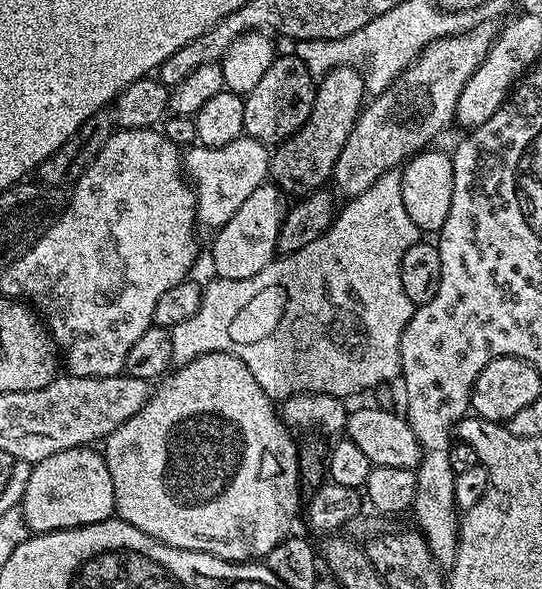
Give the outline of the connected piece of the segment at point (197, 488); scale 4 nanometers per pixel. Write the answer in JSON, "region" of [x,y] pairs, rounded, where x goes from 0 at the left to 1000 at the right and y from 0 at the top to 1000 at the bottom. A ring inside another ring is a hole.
{"region":[[[375,599],[356,613],[341,613],[330,623],[319,625],[275,666],[268,688],[247,705],[240,705],[240,711],[232,711],[190,750],[188,767],[196,793],[203,793],[203,813],[210,813],[212,876],[314,929],[386,939],[402,949],[445,956],[465,956],[474,949],[493,947],[494,939],[506,935],[506,929],[513,929],[513,922],[520,922],[541,903],[539,890],[546,885],[546,869],[552,864],[555,869],[557,864],[550,756],[546,749],[539,750],[537,740],[541,742],[541,737],[518,715],[504,676],[494,674],[483,657],[476,657],[476,647],[469,643],[469,637],[461,637],[461,623],[454,623],[446,610],[428,599]]]}

